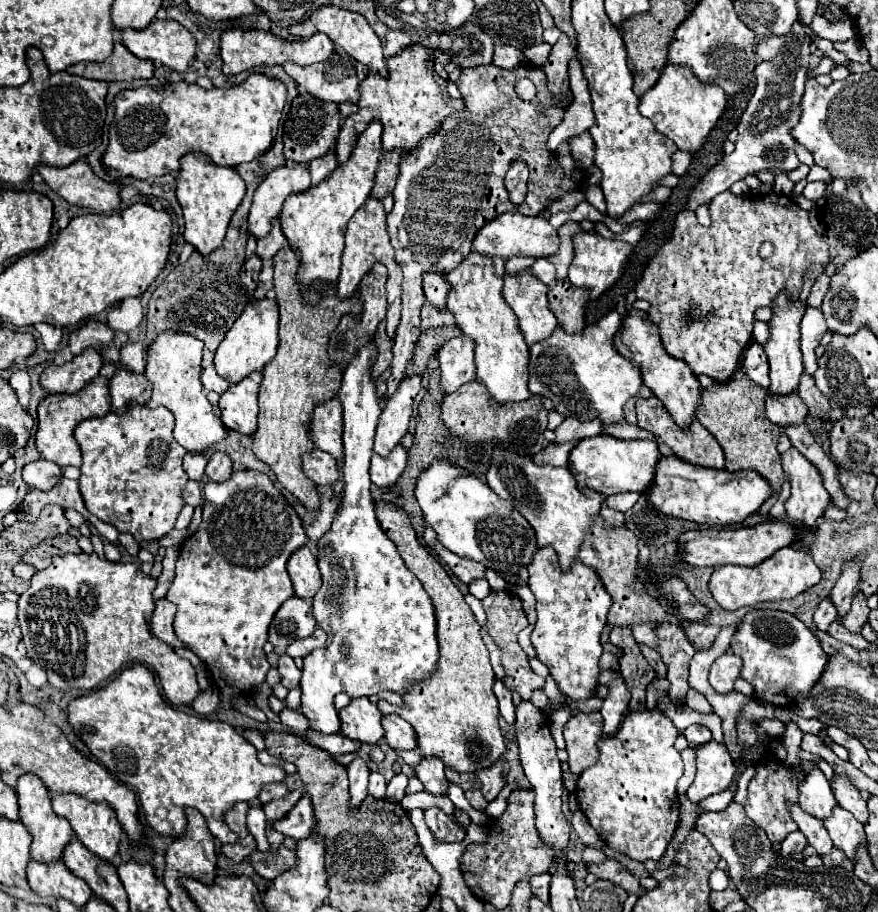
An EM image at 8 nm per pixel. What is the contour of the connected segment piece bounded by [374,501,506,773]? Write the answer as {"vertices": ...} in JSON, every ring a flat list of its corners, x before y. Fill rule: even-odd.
{"vertices":[[374,501,374,509,376,509,376,519,382,525,384,533,388,535,388,539,392,543,396,543,396,549,404,561,404,565,418,577,418,581,422,583,424,591,430,595,432,605,434,605,434,615,436,615,436,639,438,639,438,649,440,649,440,657,436,663,436,669,432,671,432,675,420,683,416,683,408,693,402,695,402,707,396,707,396,715,400,715,402,719,406,719,414,729,416,729,416,737,418,737,418,747,422,749,424,757,440,757,446,765,454,767,460,773,474,773,476,769,488,767,494,761,498,761,498,757,506,751,504,747,504,737,500,733,498,727,498,699,492,693,492,685,494,685,494,671,490,665,490,657,488,657,488,649,482,641,480,635,480,625,474,619,470,607,464,601,464,595,458,591,458,587,452,583,450,575,442,569,442,565,418,543,416,539,416,531,410,525,408,513,392,503,386,501]]}

